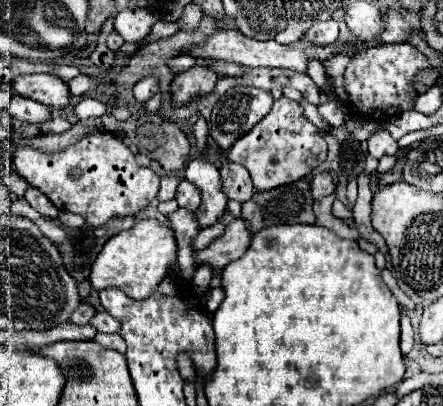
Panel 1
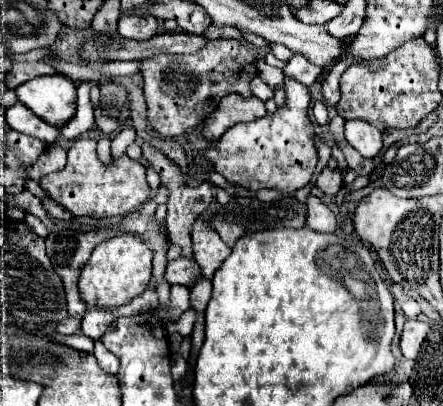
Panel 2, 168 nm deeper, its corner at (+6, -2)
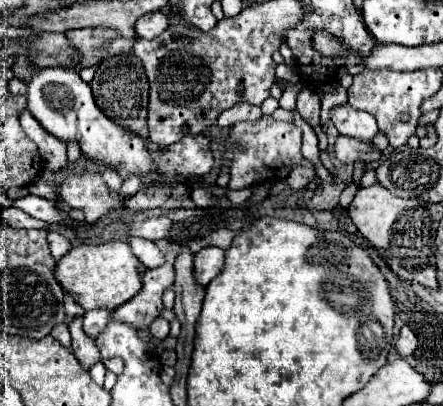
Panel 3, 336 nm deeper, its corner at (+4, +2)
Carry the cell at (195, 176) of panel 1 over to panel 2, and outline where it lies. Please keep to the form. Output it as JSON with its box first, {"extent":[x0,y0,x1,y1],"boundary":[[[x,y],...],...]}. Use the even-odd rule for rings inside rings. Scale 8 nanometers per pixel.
{"extent":[192,216,230,280],"boundary":[[[198,216],[194,224],[192,242],[194,242],[194,260],[198,260],[198,266],[202,268],[202,276],[212,280],[216,270],[230,256],[230,248],[220,240],[220,236],[212,228],[204,224],[202,216]]]}

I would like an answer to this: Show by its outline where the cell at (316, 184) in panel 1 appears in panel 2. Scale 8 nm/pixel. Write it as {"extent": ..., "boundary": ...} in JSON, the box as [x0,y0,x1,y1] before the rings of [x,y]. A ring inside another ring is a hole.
{"extent":[316,168,342,196],"boundary":[[[324,168],[316,180],[316,186],[324,192],[334,196],[340,188],[342,188],[342,172],[340,170],[332,170],[332,168]]]}

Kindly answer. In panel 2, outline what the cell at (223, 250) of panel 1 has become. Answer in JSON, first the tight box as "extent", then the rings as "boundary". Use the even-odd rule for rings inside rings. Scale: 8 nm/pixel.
{"extent":[164,258,200,286],"boundary":[[[176,258],[172,262],[168,262],[166,272],[164,272],[164,280],[174,286],[174,284],[184,284],[190,286],[190,282],[200,276],[200,268],[194,260],[186,260],[186,258]]]}

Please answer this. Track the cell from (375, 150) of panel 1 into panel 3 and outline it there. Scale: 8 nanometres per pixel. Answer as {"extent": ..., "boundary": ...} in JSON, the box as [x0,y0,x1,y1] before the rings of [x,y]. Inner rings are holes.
{"extent":[330,104,378,142],"boundary":[[[348,104],[332,108],[330,118],[340,134],[356,138],[360,142],[372,142],[372,138],[378,134],[376,118],[372,118],[368,112],[356,110]]]}

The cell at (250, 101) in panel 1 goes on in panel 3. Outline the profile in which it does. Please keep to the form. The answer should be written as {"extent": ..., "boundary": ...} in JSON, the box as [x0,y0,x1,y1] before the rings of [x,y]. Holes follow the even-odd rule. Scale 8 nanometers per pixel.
{"extent":[216,102,262,126],"boundary":[[[238,102],[238,104],[234,104],[232,108],[224,110],[224,112],[218,116],[216,122],[218,122],[218,126],[232,126],[232,124],[242,122],[242,120],[254,122],[254,120],[258,120],[260,116],[262,116],[260,106],[252,106],[252,104],[248,104],[248,102]]]}

